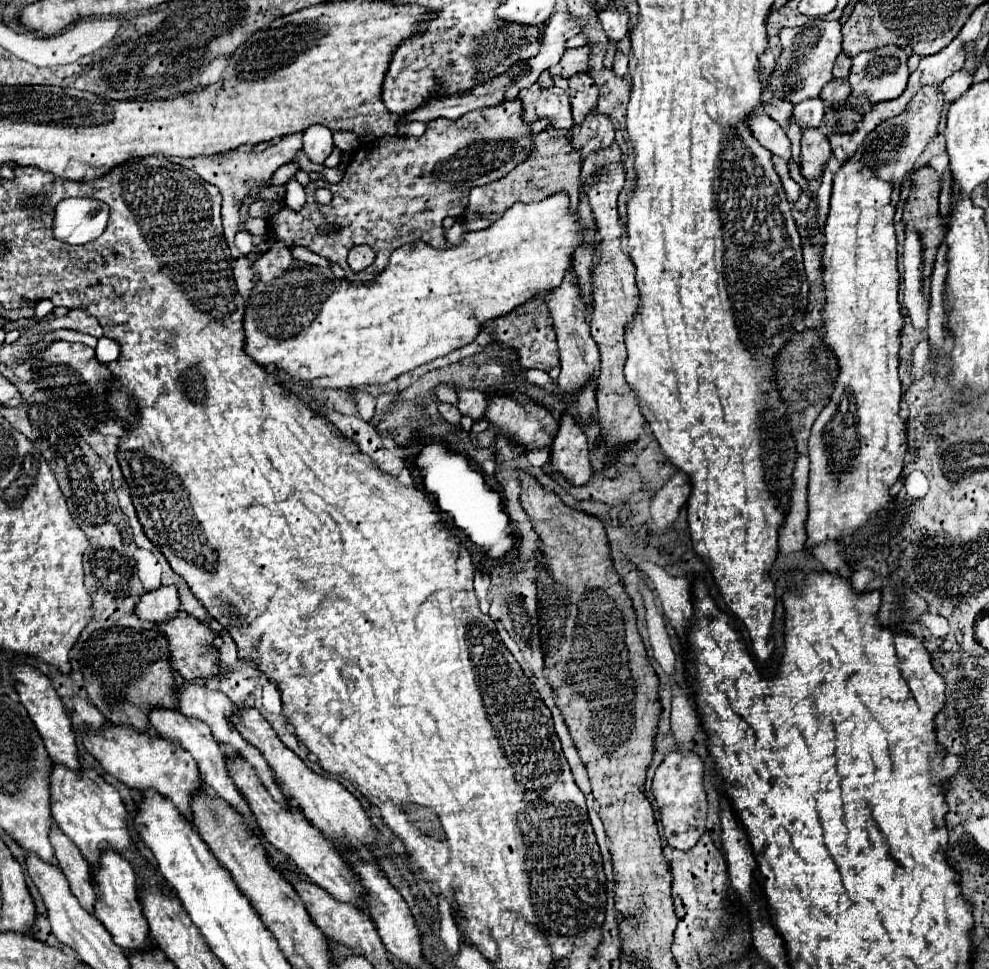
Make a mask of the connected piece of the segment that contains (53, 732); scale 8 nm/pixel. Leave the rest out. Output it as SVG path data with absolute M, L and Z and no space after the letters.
M23 663L13 665L11 673L15 675L15 689L17 689L19 701L27 709L31 721L35 723L49 757L53 761L61 763L61 765L67 765L69 769L79 769L81 765L79 765L79 759L77 759L77 745L75 745L75 735L71 731L71 719L65 713L65 707L63 707L59 695L55 693L49 677L43 675L41 671L37 671L35 667L23 665Z

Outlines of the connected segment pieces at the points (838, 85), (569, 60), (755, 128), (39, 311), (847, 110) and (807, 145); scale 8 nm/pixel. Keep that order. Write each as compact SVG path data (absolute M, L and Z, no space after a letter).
M833 79L833 81L829 81L829 83L823 87L821 99L827 101L829 107L831 107L831 105L839 105L841 101L845 101L845 99L849 97L849 93L851 93L851 85L847 85L845 79L843 79L843 81Z
M579 47L579 49L569 49L567 55L563 55L561 63L551 67L551 75L561 75L561 77L571 77L575 73L589 73L589 57L591 57L591 47Z
M759 109L759 111L751 113L751 117L747 117L747 127L751 129L751 135L761 145L765 145L765 149L769 149L773 155L779 155L785 161L791 159L791 145L789 145L785 131L781 129L781 125L777 121L773 121L769 115L765 115L763 109Z
M45 299L43 301L40 301L36 304L34 310L35 310L35 317L30 318L29 321L31 323L37 323L40 319L42 319L45 315L50 313L54 308L54 305L51 303L51 301Z
M843 105L841 107L841 111L839 111L839 125L837 125L837 131L839 133L853 133L855 131L855 125L857 125L857 121L859 121L859 113L857 111L853 111L849 105Z
M807 127L803 129L803 139L801 139L801 171L805 179L819 179L823 173L825 163L829 161L831 147L829 139L817 129L817 127Z

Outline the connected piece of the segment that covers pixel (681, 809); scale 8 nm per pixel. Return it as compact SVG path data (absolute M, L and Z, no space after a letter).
M669 753L655 771L651 791L659 807L667 843L681 851L691 849L707 829L707 797L703 791L703 761L699 759L699 755Z

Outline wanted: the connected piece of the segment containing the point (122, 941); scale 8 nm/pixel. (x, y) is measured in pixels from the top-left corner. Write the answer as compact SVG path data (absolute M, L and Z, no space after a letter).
M103 853L103 861L99 861L99 869L93 869L93 881L97 885L97 901L95 901L95 917L105 925L105 929L113 935L113 941L129 949L145 949L149 939L149 925L141 913L141 905L137 899L137 875L129 861L123 861L119 853Z

